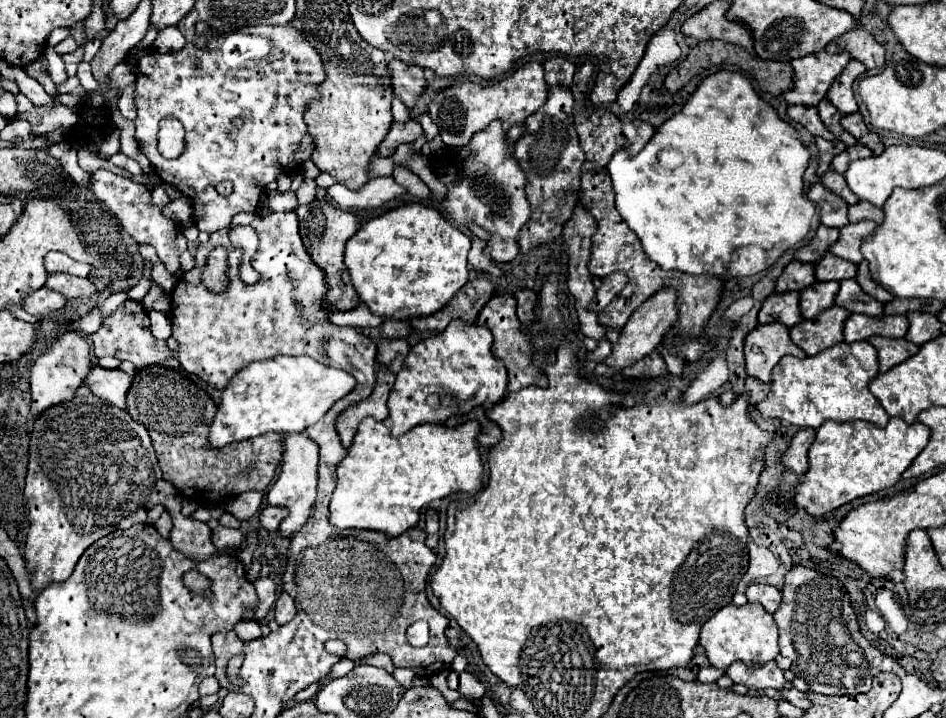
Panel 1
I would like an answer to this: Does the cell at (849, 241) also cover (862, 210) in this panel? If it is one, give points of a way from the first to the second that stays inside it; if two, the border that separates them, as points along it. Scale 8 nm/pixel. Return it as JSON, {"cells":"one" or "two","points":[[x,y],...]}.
{"cells":"two","points":[[850,222],[858,223],[859,221],[871,220],[877,223],[878,226]]}

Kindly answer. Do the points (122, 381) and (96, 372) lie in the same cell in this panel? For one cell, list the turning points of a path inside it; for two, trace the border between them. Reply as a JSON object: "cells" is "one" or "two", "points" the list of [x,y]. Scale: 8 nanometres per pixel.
{"cells":"one","points":[[109,376]]}

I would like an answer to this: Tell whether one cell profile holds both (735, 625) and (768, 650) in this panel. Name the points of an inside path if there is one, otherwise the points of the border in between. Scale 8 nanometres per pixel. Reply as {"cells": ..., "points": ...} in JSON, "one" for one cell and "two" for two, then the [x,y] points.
{"cells":"one","points":[[735,641]]}

